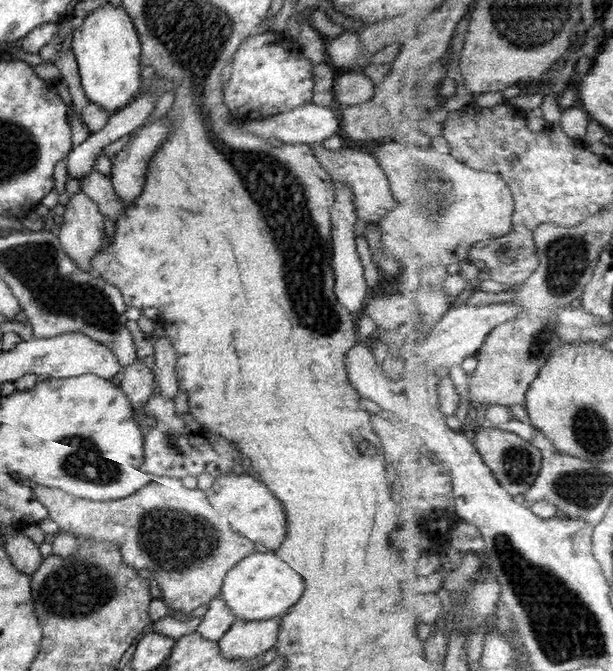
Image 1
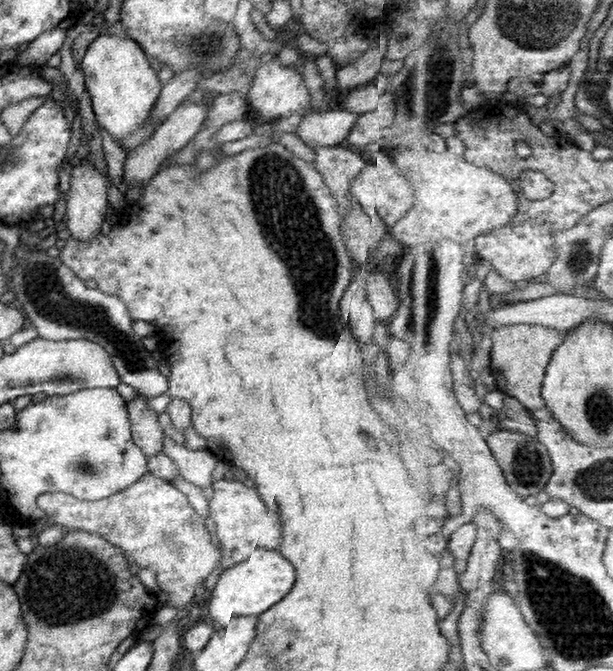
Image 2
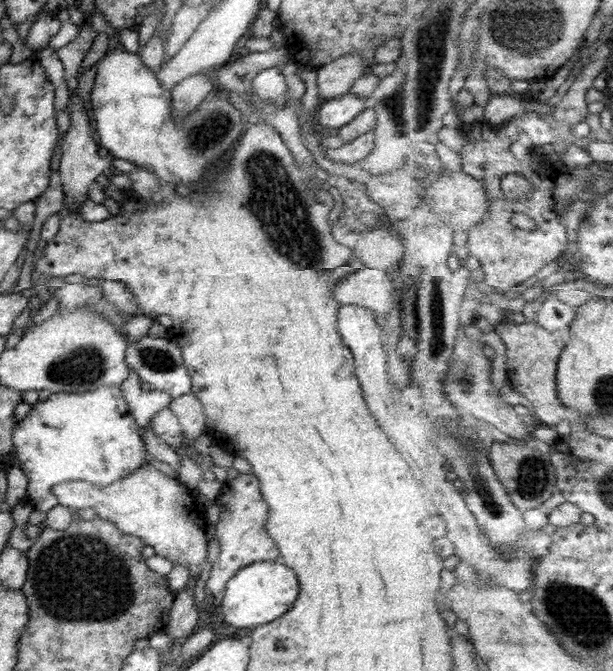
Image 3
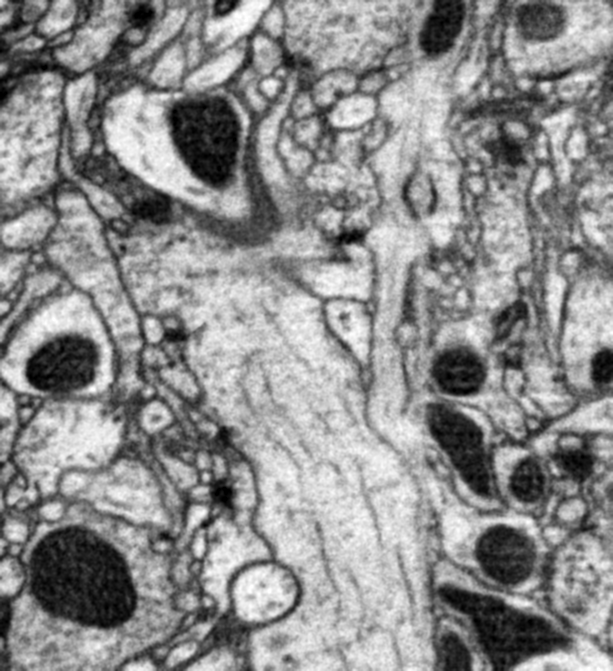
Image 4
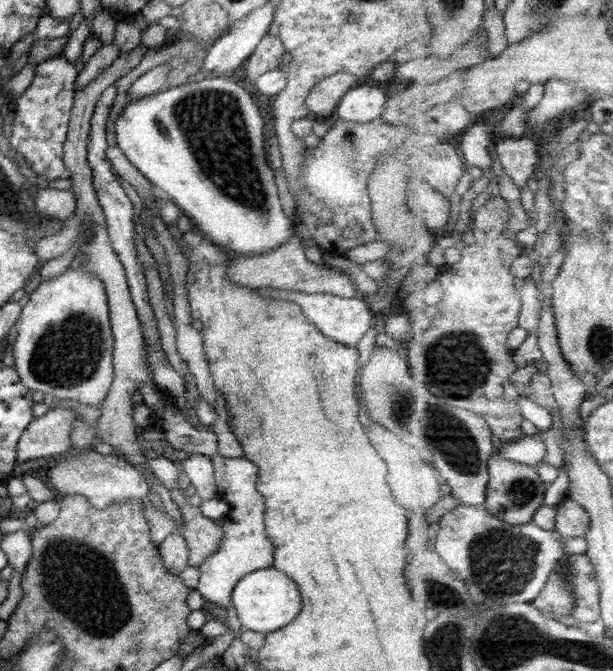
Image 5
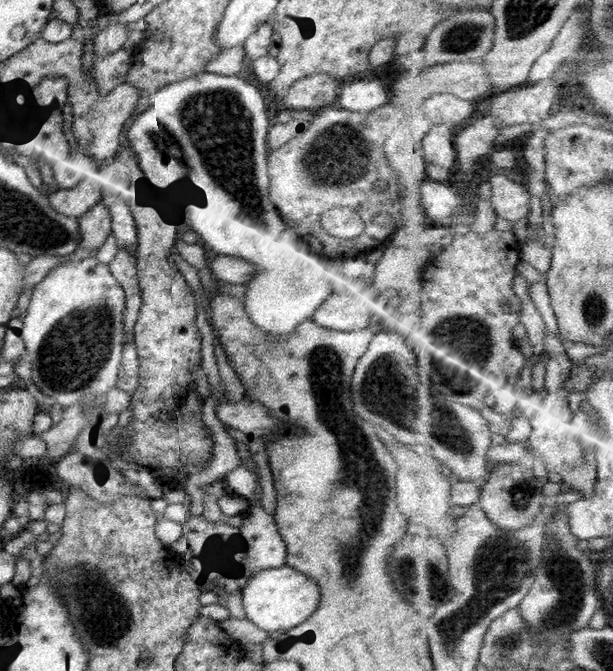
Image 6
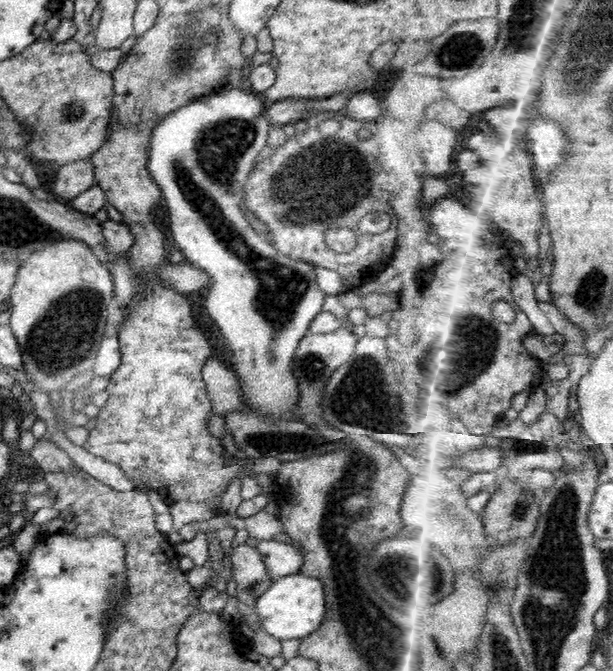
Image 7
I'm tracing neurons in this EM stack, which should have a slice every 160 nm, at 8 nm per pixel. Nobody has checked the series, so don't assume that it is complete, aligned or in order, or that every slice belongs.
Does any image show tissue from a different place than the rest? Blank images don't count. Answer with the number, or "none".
none

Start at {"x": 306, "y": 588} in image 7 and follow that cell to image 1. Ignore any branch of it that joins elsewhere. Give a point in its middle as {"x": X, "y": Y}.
{"x": 263, "y": 586}

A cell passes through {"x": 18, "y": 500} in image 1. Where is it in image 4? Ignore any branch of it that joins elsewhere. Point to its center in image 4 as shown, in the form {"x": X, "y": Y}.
{"x": 76, "y": 439}

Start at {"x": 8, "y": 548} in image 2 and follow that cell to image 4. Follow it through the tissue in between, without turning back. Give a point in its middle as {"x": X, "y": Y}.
{"x": 4, "y": 579}

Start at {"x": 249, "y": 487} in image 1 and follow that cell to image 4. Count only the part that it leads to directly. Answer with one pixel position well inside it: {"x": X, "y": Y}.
{"x": 231, "y": 544}

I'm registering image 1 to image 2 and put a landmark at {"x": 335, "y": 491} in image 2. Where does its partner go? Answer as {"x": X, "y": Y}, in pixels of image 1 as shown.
{"x": 324, "y": 493}

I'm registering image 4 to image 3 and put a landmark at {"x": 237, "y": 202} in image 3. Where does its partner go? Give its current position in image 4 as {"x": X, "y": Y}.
{"x": 241, "y": 206}

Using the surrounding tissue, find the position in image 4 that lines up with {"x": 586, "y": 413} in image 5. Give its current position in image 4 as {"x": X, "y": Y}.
{"x": 590, "y": 409}

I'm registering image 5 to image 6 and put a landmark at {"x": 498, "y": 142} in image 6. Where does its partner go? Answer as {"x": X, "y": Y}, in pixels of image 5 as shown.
{"x": 503, "y": 151}

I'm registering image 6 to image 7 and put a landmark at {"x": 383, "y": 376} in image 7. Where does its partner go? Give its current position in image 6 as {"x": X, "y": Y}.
{"x": 397, "y": 368}

